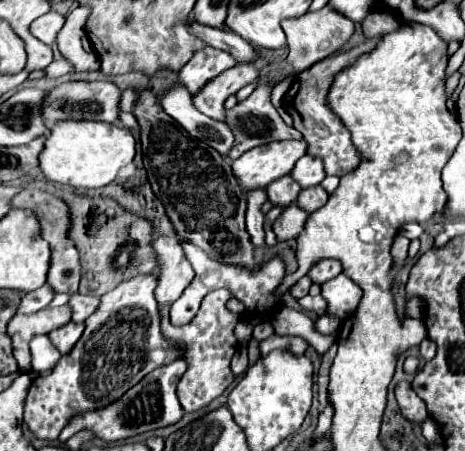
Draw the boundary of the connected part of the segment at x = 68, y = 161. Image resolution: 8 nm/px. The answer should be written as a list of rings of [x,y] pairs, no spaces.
[[[59,120],[41,152],[41,170],[51,182],[75,188],[101,188],[115,180],[119,168],[135,158],[135,138],[131,130],[97,120]]]

